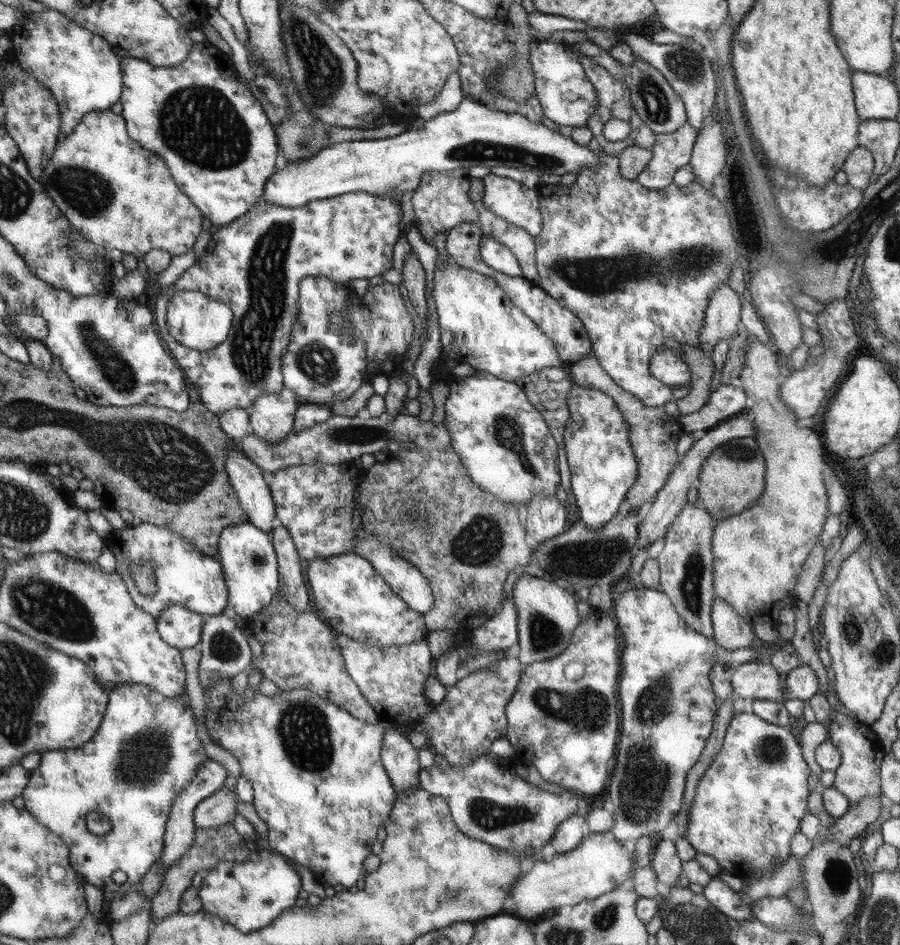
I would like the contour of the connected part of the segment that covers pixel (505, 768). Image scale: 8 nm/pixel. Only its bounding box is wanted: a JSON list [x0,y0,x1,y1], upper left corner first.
[418,752,582,856]

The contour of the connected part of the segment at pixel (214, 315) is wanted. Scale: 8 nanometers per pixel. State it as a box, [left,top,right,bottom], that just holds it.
[167,291,233,352]

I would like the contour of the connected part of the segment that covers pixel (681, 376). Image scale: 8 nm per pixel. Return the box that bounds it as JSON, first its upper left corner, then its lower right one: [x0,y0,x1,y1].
[649,345,691,386]

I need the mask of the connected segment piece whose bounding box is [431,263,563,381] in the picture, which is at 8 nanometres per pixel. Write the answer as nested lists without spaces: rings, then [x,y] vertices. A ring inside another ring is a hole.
[[[456,264],[437,266],[433,274],[431,294],[436,305],[442,352],[457,354],[458,362],[466,362],[478,371],[489,372],[500,380],[507,381],[515,381],[543,368],[563,365],[563,360],[559,358],[550,337],[509,299],[493,278]]]

